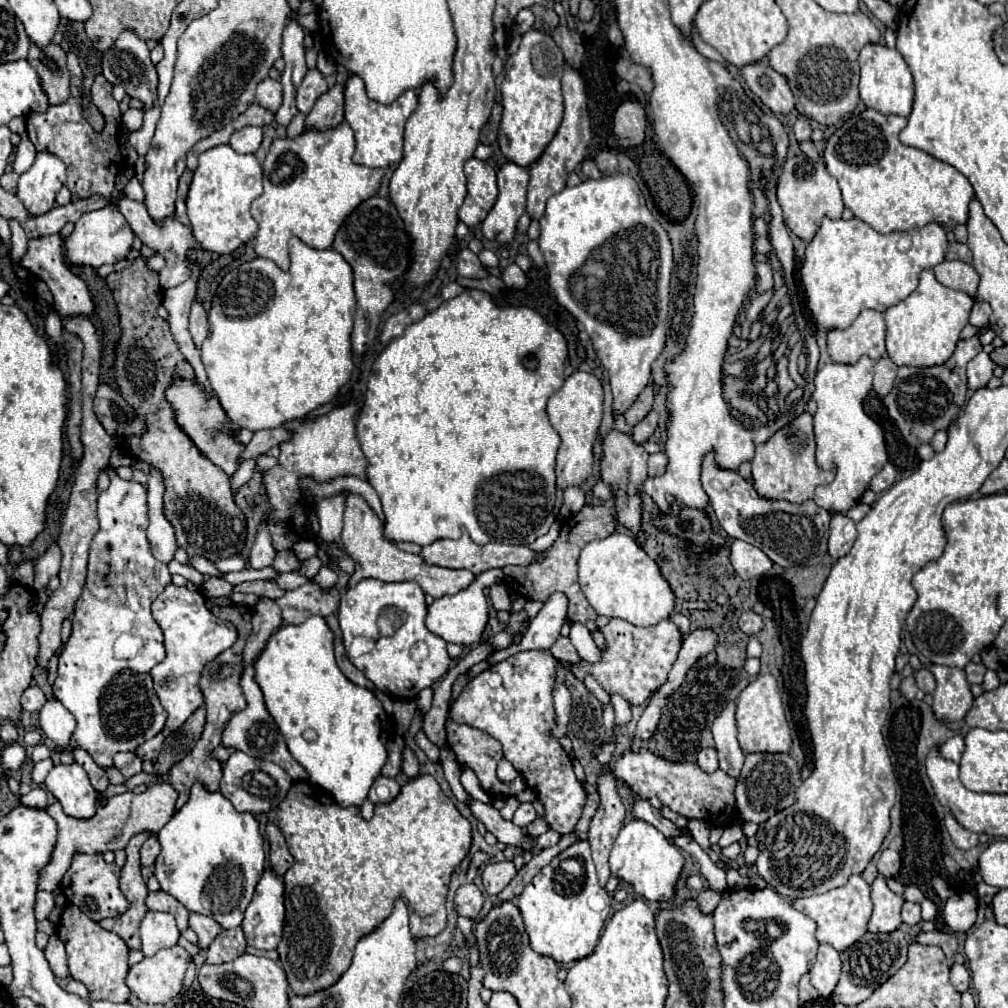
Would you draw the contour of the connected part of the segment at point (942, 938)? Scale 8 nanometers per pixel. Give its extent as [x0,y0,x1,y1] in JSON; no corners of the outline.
[916,931,958,965]

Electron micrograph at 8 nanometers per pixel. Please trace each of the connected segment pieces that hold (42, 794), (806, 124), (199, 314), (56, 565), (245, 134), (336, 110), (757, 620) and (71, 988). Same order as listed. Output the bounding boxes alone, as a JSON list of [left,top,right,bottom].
[[20,787,48,809],[794,117,812,141],[190,303,208,349],[34,543,60,591],[230,125,262,153],[306,85,344,129],[738,611,762,635],[66,979,90,1001]]

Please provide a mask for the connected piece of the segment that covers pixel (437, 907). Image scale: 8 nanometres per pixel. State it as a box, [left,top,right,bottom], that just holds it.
[278,775,472,993]

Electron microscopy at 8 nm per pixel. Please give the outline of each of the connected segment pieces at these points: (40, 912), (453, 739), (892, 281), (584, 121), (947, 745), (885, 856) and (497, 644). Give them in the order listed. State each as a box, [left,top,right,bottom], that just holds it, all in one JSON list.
[[36,891,54,921],[446,721,526,797],[800,217,948,329],[528,65,592,219],[938,735,964,763],[878,849,900,877],[490,631,512,651]]

